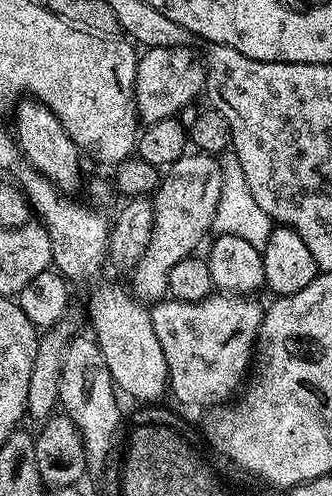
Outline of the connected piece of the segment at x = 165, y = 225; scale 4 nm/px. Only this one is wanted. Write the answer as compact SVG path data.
M187 153L167 168L152 197L152 237L149 238L148 247L141 255L140 261L130 273L130 289L139 302L155 303L165 298L168 293L168 273L172 271L173 266L179 261L191 258L197 252L194 250L202 242L207 242L206 234L211 234L221 196L222 165L215 156Z

